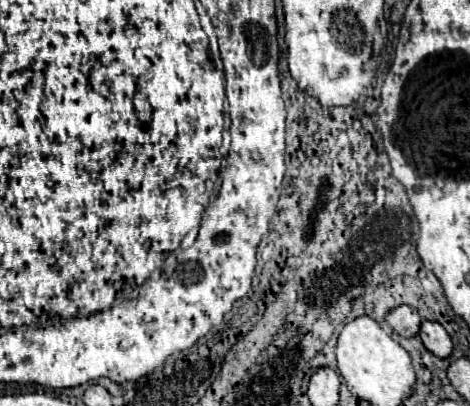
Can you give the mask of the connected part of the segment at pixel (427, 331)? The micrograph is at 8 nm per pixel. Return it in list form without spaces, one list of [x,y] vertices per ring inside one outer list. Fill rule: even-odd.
[[[425,320],[421,324],[421,332],[419,332],[425,348],[435,354],[437,358],[447,358],[453,350],[453,342],[449,338],[449,334],[445,332],[445,328],[439,322],[429,322]]]

